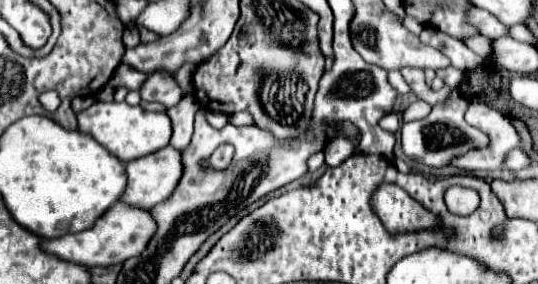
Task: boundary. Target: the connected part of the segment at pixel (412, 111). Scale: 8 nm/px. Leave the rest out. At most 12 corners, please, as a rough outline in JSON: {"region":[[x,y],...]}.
{"region":[[413,102],[403,110],[403,122],[425,118],[429,106]]}

